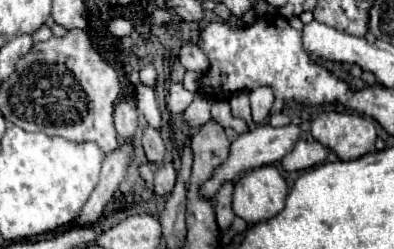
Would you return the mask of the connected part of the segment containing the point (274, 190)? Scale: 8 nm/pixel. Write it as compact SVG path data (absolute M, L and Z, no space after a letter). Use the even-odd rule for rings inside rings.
M274 164L254 168L234 184L234 214L248 224L264 222L282 212L288 184Z

